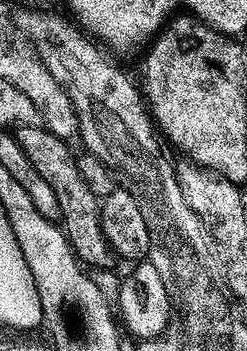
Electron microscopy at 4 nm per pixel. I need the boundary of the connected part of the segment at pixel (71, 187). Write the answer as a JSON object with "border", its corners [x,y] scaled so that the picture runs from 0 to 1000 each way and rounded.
{"border":[[[97,356],[69,373],[65,396],[81,405],[97,439],[113,439],[113,462],[146,473],[162,507],[178,507],[178,519],[194,519],[194,530],[211,530],[211,544],[227,550],[227,570],[243,575],[251,598],[243,638],[300,712],[300,726],[336,755],[368,766],[437,761],[445,741],[453,744],[453,721],[445,692],[421,678],[413,652],[405,558],[364,538],[360,519],[332,504],[332,490],[316,481],[296,439],[283,436],[287,413],[227,382],[211,382],[182,359]]]}

